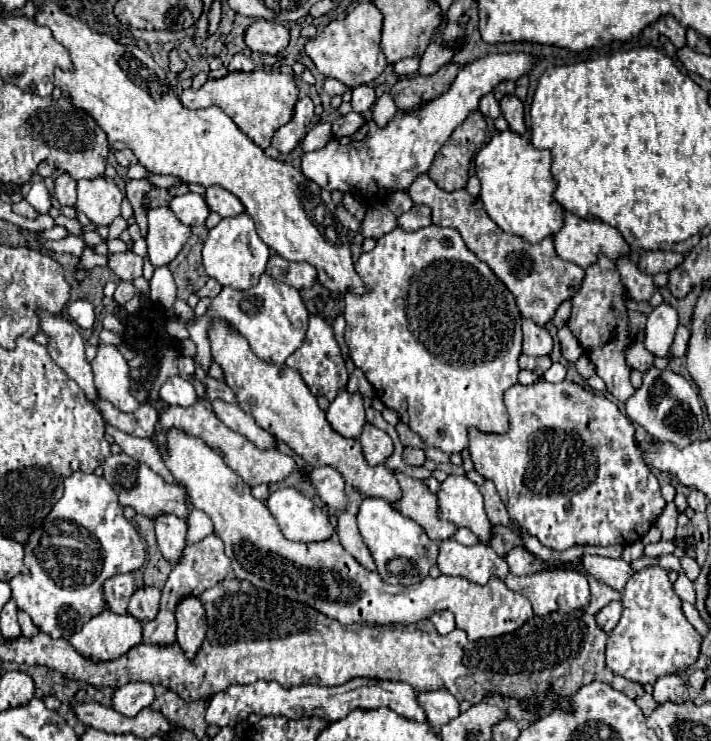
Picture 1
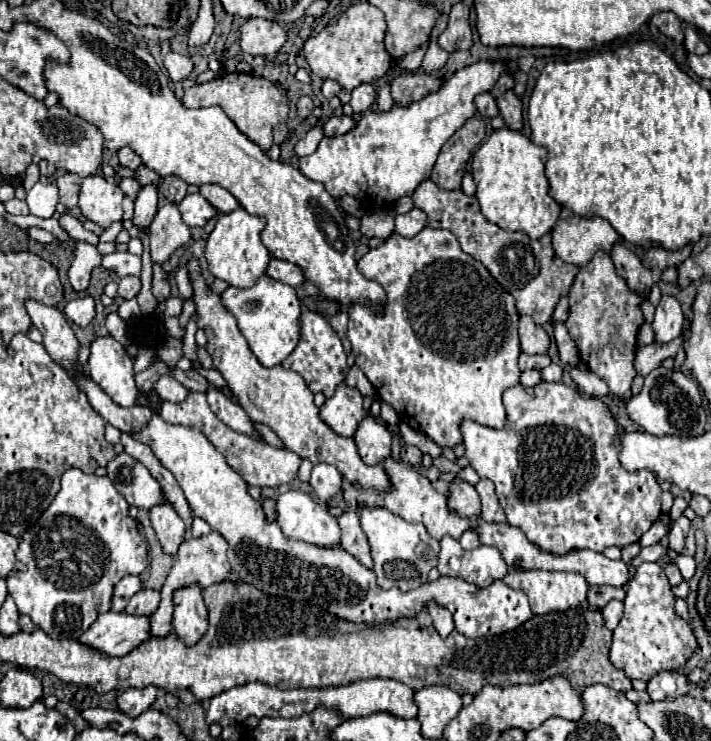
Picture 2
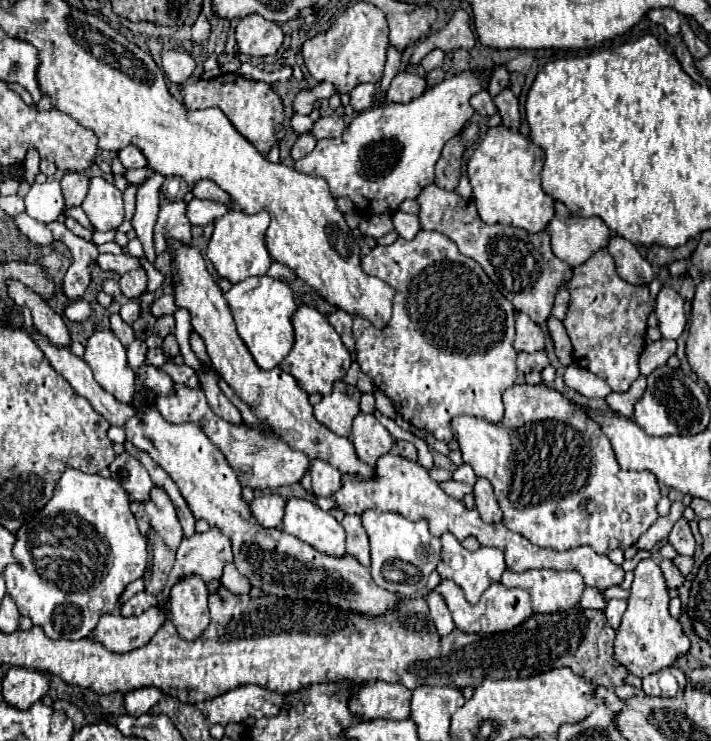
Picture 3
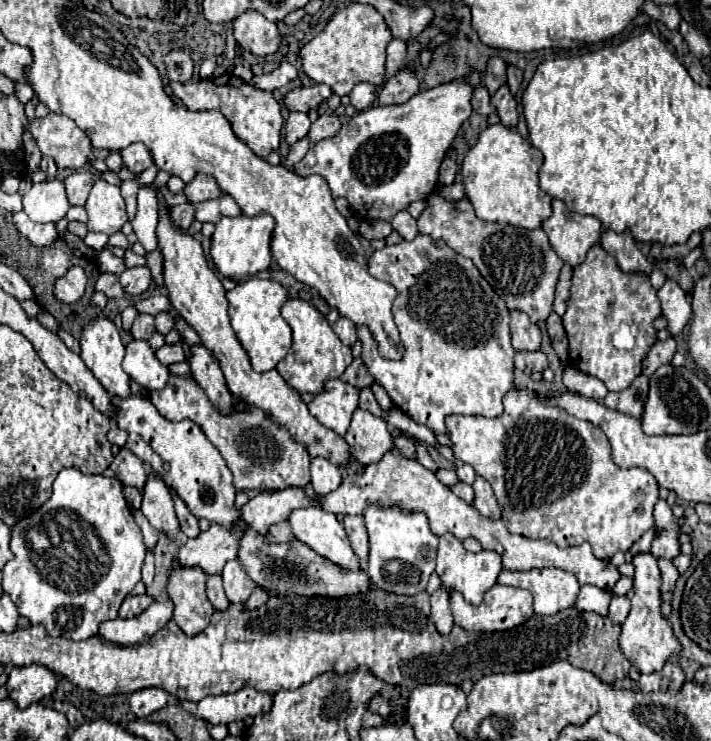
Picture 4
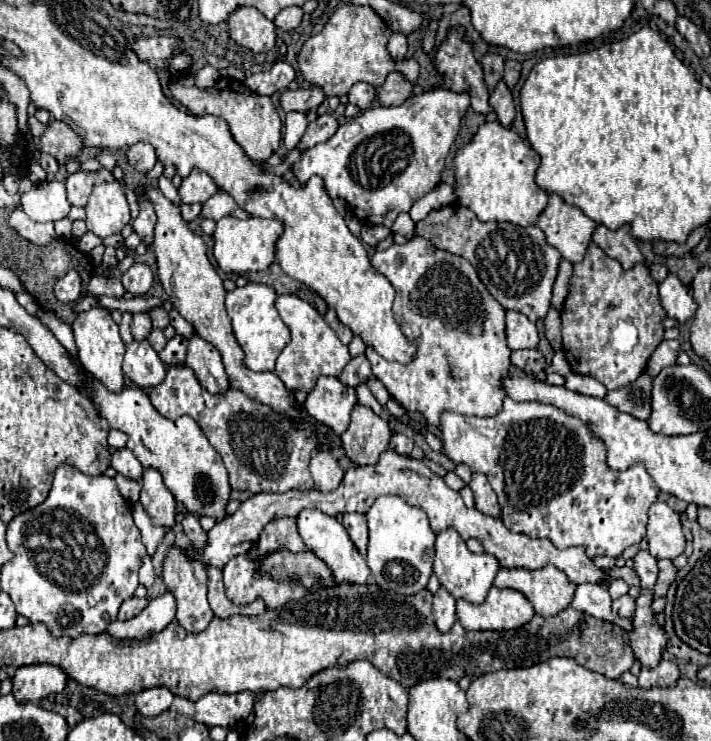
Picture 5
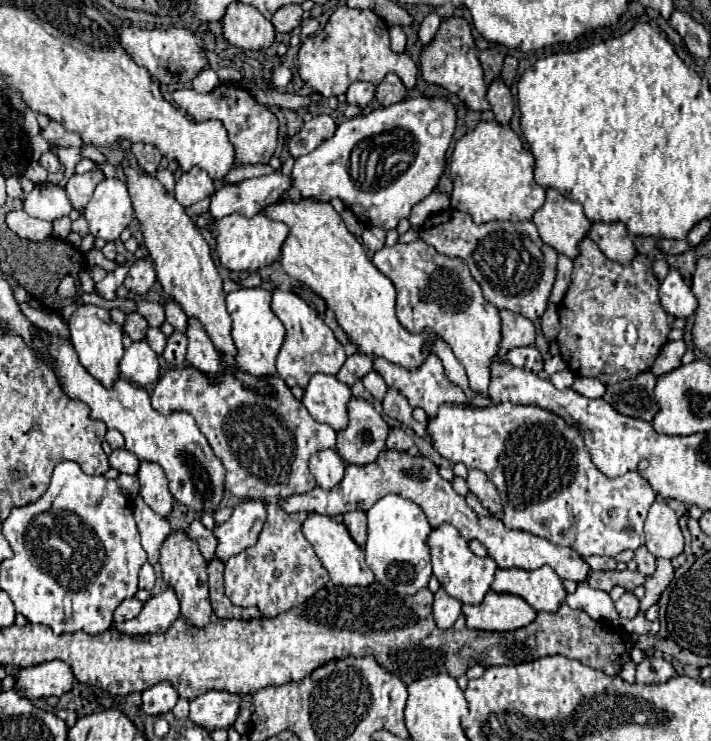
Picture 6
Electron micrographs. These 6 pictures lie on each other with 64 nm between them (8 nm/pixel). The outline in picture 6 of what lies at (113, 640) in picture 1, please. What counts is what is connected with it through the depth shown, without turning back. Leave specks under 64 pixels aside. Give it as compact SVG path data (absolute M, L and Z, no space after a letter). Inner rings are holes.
M168 588L166 592L152 596L136 618L126 620L124 624L114 624L114 628L120 634L128 634L128 636L166 632L178 616L180 616L180 602L174 590Z

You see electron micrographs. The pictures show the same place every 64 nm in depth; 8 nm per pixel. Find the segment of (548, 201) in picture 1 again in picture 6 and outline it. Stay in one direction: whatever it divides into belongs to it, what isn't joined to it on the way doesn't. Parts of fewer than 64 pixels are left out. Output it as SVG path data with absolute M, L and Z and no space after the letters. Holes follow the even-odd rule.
M496 120L480 122L472 132L456 142L452 152L450 176L454 190L450 194L450 206L470 212L476 224L490 220L530 220L546 200L546 190L534 182L534 162L534 154L524 148L510 126L502 126Z

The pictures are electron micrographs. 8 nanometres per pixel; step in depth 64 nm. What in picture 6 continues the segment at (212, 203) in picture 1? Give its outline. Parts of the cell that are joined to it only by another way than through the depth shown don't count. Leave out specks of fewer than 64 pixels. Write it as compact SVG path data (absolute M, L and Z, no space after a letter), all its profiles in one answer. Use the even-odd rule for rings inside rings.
M192 168L192 170L184 172L180 176L180 180L176 182L174 198L186 208L186 206L192 206L198 200L212 196L214 190L216 190L216 182L204 170Z

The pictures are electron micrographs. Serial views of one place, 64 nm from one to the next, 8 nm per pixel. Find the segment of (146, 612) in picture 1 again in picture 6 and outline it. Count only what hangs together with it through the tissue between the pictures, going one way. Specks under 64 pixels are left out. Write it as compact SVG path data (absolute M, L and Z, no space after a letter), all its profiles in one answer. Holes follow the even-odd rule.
M128 598L128 600L124 600L124 602L116 608L116 612L114 612L114 622L126 622L126 620L138 616L140 610L142 610L142 606L144 606L144 604L142 604L138 598Z

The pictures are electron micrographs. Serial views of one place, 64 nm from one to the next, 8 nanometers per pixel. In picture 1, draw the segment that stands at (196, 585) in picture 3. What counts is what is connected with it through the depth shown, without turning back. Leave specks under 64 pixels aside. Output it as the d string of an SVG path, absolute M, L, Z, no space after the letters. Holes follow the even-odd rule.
M188 596L178 604L176 610L176 622L178 622L178 644L184 650L184 654L192 660L196 652L200 650L200 644L206 638L206 612L198 598Z

